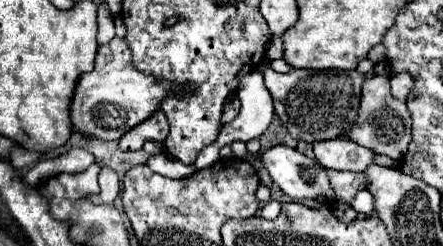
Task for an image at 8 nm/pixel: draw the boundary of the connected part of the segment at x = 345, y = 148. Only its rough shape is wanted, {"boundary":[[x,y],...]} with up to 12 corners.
{"boundary":[[345,137],[313,145],[317,163],[327,169],[363,173],[371,163],[395,163],[375,159]]}

